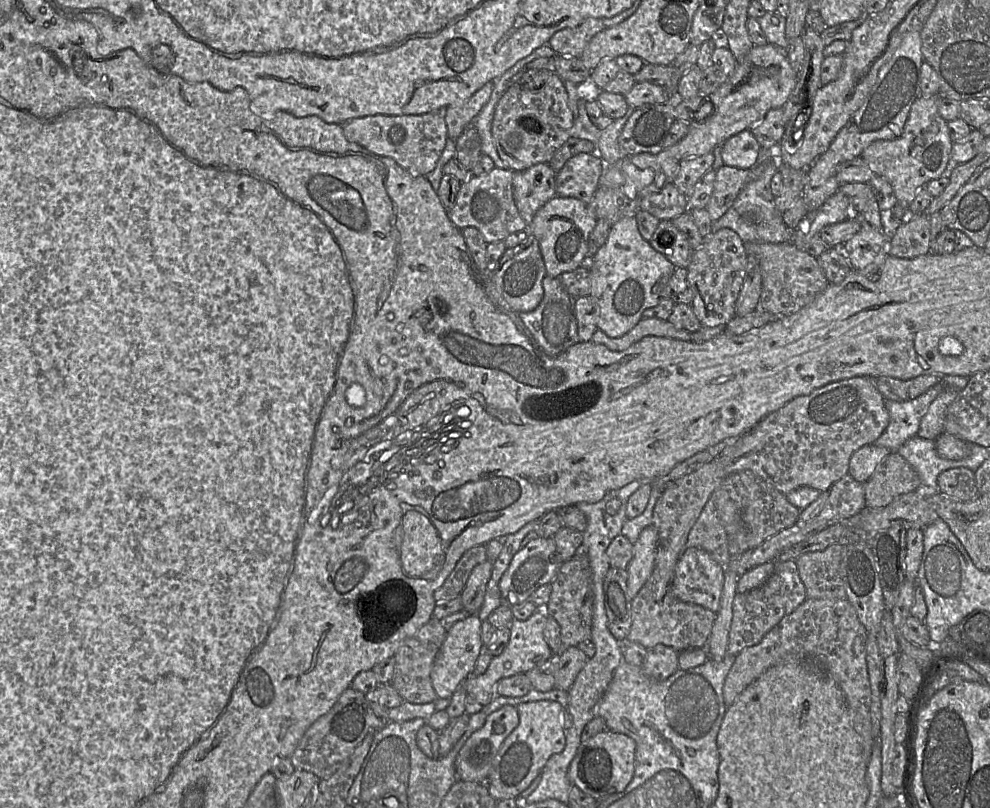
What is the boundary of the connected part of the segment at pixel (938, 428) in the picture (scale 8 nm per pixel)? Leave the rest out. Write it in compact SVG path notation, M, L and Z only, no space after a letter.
M944 388L930 404L927 413L920 422L917 436L935 440L944 431L946 413L958 392Z

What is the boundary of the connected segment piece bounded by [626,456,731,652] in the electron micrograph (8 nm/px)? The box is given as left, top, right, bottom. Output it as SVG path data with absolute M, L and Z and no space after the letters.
M720 456L704 464L694 472L667 485L662 490L661 496L655 504L651 524L658 531L655 565L649 579L637 595L632 598L632 624L626 638L626 640L638 643L646 649L650 649L658 644L671 647L679 652L689 649L706 649L717 614L700 605L680 601L672 594L671 585L675 566L688 548L695 547L706 551L723 568L727 567L731 562L731 555L728 551L728 535L717 516L713 502L713 493L727 477L719 462L719 458Z

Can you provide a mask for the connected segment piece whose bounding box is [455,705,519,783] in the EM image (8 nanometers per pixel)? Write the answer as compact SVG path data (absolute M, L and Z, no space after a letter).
M505 705L487 716L482 728L475 731L459 750L455 759L455 770L458 781L483 783L488 779L494 760L511 732L519 724L519 714L517 707Z

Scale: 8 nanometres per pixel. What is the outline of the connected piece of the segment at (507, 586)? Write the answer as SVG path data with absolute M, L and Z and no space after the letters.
M537 537L524 545L512 558L507 570L499 581L503 604L509 607L528 601L530 595L555 578L561 561L559 560L553 538Z

